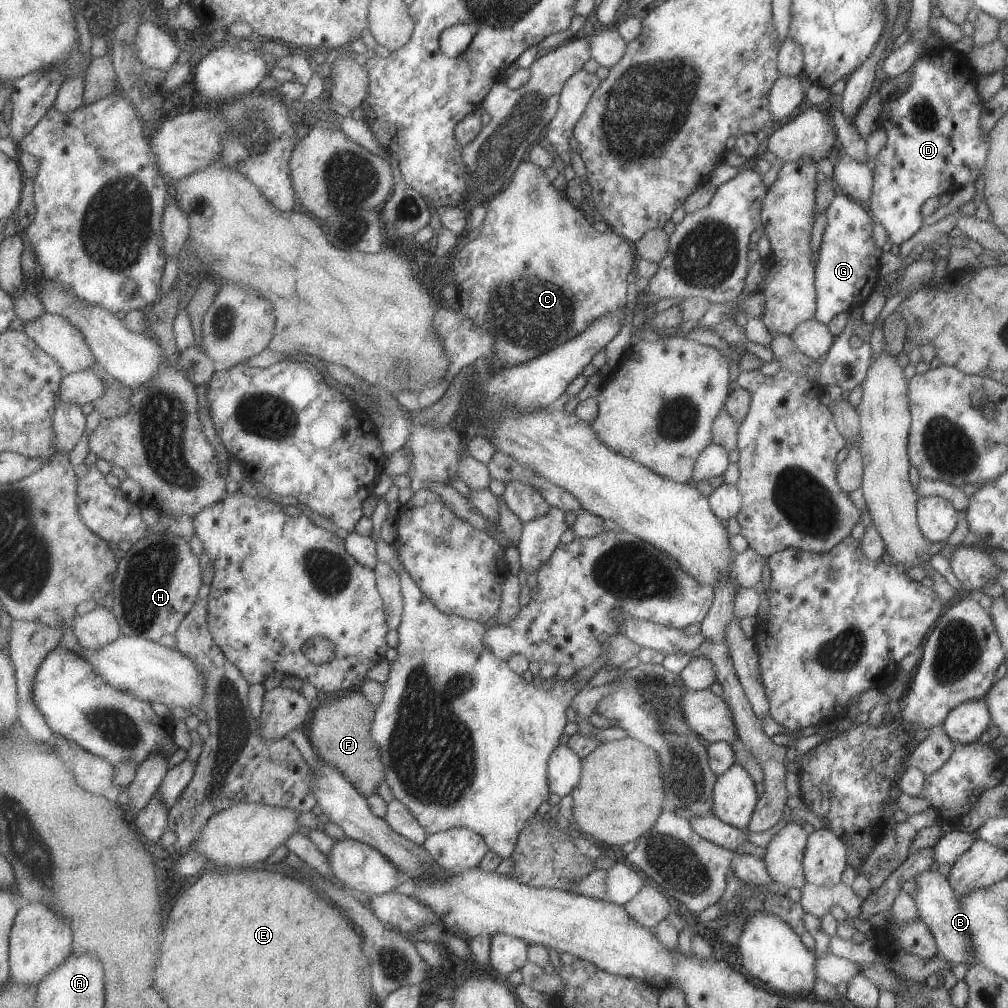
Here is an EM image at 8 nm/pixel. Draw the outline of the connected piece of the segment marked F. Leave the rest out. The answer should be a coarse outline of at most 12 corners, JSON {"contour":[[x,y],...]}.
{"contour":[[361,690],[320,706],[309,741],[366,797],[386,782]]}

